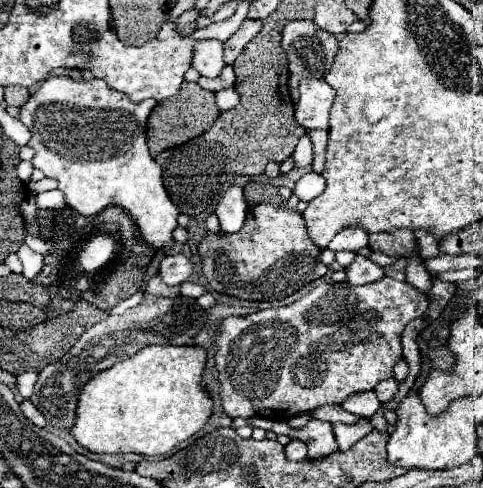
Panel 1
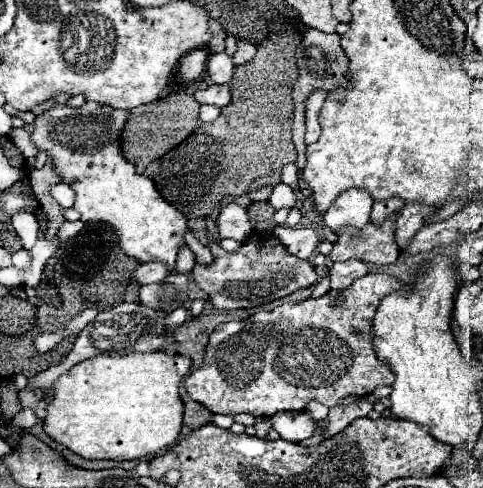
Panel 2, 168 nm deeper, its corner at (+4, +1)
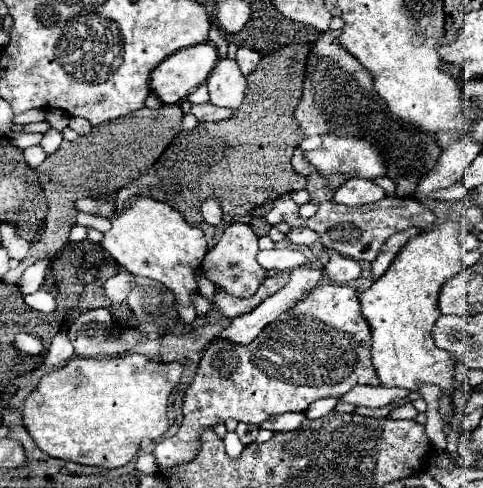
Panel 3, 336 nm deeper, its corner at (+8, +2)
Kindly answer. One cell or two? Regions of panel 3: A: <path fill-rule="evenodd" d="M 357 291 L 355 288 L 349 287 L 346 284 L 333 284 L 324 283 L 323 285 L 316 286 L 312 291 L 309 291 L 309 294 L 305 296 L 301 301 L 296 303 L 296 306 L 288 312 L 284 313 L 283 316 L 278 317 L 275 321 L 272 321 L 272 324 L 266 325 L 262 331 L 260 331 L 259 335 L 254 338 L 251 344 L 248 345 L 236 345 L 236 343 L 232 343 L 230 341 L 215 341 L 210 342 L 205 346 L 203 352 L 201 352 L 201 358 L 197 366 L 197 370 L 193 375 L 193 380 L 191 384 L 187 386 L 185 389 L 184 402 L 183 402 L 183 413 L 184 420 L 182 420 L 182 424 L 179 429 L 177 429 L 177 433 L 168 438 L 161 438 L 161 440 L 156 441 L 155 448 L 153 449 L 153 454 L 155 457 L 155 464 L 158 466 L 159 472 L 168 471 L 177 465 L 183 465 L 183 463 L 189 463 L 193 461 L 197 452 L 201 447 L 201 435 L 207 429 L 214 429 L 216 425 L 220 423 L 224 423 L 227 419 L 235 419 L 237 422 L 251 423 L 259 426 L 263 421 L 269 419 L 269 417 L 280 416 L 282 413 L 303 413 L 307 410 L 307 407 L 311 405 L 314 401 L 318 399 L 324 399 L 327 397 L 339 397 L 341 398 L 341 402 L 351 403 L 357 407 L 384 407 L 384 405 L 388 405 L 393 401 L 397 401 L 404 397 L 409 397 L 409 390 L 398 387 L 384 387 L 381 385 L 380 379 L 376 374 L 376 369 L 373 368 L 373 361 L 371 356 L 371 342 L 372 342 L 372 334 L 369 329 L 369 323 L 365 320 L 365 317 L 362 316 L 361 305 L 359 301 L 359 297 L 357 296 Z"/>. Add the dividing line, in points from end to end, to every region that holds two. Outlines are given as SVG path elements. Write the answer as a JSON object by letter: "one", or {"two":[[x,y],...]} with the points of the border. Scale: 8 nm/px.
{"A":{"two":[[380,384],[356,385],[341,398]]}}

